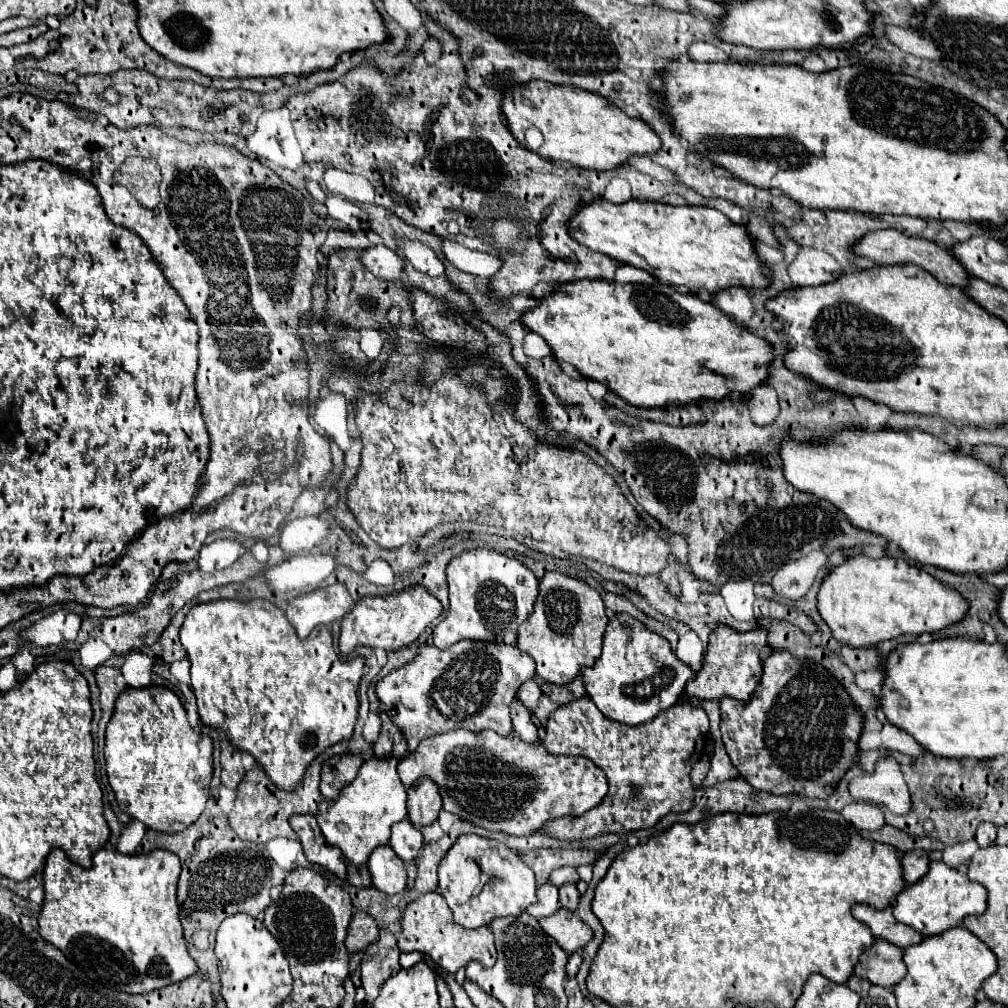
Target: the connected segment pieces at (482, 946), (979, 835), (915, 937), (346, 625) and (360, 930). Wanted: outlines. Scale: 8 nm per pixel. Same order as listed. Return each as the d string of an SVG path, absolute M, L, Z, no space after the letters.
M428 892L410 902L402 914L402 930L398 936L400 952L414 952L420 950L428 954L436 964L446 968L448 972L456 972L458 968L466 966L470 960L482 962L486 968L494 966L496 962L496 948L494 936L488 926L480 926L476 930L466 930L452 920L452 912L438 892Z
M984 822L978 826L978 832L976 832L976 840L980 846L990 846L994 844L996 840L996 826L990 824L990 822Z
M856 904L852 908L852 916L856 916L856 920L864 922L872 930L872 934L876 938L890 940L898 948L918 944L920 938L922 938L922 934L916 932L914 928L908 928L902 922L894 920L890 906L886 906L882 910L876 910L876 908L868 906L868 904Z
M424 586L404 588L400 592L388 596L364 596L360 598L354 608L342 620L342 634L340 634L340 652L348 654L358 644L362 646L380 646L384 650L398 650L408 646L410 642L418 640L424 628L438 618L442 612L440 600L428 592Z
M356 910L352 916L352 922L348 926L348 936L346 936L346 948L350 954L364 950L368 944L376 942L378 936L378 924L368 916L368 912Z

